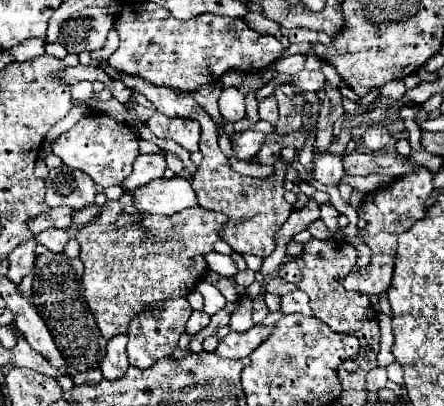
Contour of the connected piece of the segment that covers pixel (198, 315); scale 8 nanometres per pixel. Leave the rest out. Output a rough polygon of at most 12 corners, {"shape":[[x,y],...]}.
{"shape":[[194,310],[186,332],[196,334],[202,330],[210,316],[202,310]]}

